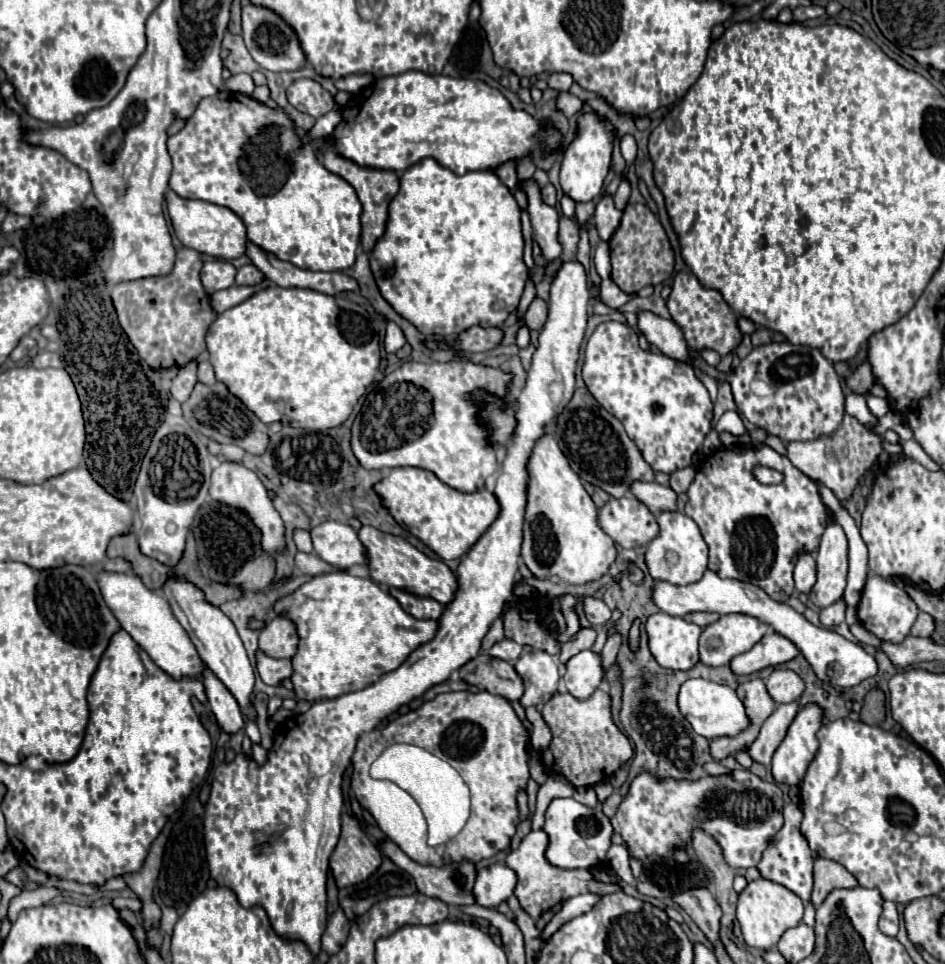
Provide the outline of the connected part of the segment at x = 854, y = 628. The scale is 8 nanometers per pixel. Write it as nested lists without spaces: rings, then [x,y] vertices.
[[[852,624],[852,626],[848,626],[850,628],[850,632],[852,632],[852,636],[860,642],[860,644],[868,644],[868,646],[880,646],[880,640],[874,636],[874,634],[870,634],[862,624]]]

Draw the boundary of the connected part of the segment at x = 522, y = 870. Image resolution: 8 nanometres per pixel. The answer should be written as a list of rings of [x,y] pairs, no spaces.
[[[532,830],[530,834],[524,836],[524,840],[520,842],[520,846],[516,850],[512,850],[504,864],[508,868],[512,868],[516,872],[516,888],[514,894],[520,902],[520,906],[536,920],[542,912],[546,912],[548,908],[552,908],[556,902],[564,900],[564,898],[572,898],[576,894],[584,894],[584,892],[596,892],[596,894],[608,894],[608,892],[618,892],[620,888],[616,884],[602,884],[598,880],[592,878],[590,870],[562,870],[556,866],[550,866],[544,858],[544,850],[548,846],[548,836],[544,834],[544,830]]]

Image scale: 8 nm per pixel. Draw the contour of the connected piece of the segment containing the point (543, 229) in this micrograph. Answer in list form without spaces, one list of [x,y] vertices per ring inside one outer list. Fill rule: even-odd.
[[[524,180],[524,182],[520,182],[520,188],[528,196],[528,214],[530,214],[530,222],[532,222],[534,240],[538,240],[546,260],[558,258],[560,244],[558,244],[558,212],[556,212],[556,208],[544,204],[540,186],[536,180]]]

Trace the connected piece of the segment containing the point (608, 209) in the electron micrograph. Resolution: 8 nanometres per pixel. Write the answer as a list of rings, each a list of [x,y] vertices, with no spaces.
[[[610,196],[602,198],[602,210],[594,212],[594,222],[596,222],[596,230],[600,240],[608,242],[612,238],[612,234],[616,232],[616,226],[620,224],[620,216],[622,212],[614,206]]]

